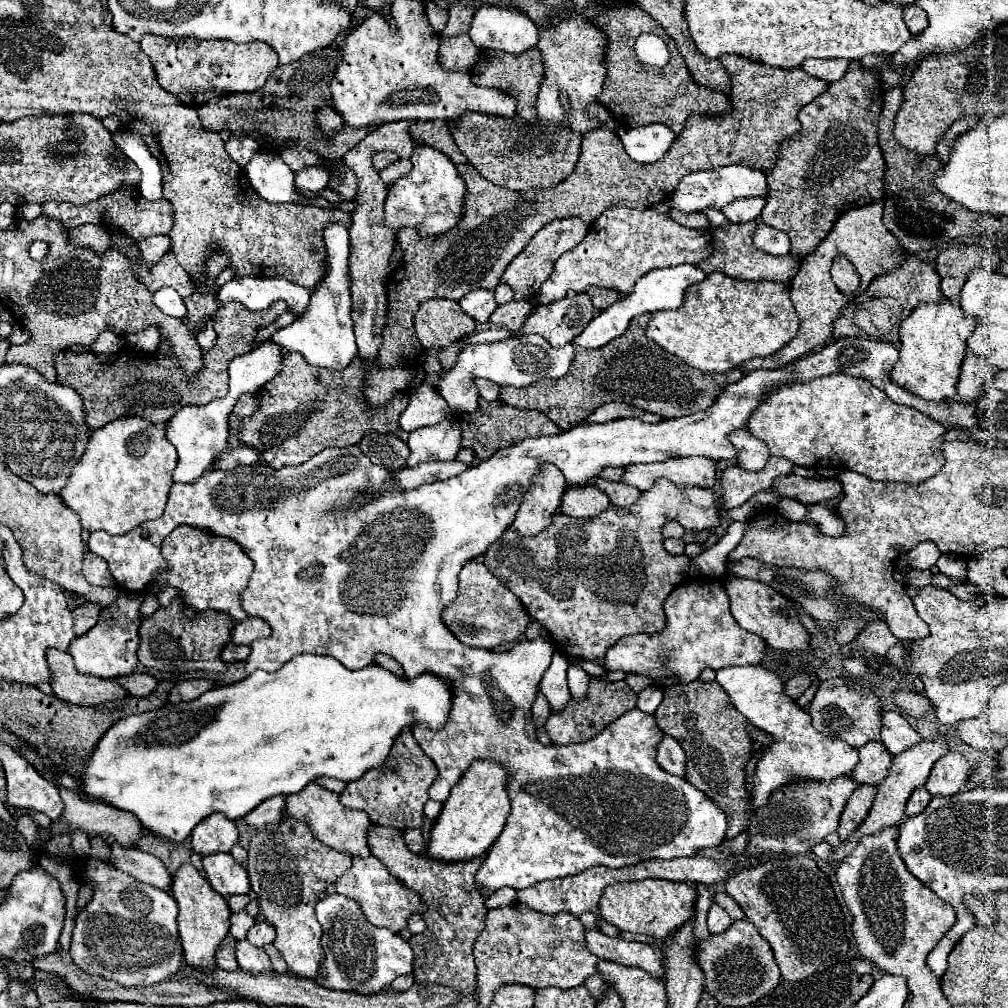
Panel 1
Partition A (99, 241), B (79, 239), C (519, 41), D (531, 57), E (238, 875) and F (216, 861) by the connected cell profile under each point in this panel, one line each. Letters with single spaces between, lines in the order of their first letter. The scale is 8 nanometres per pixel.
A B
C
D
E F

